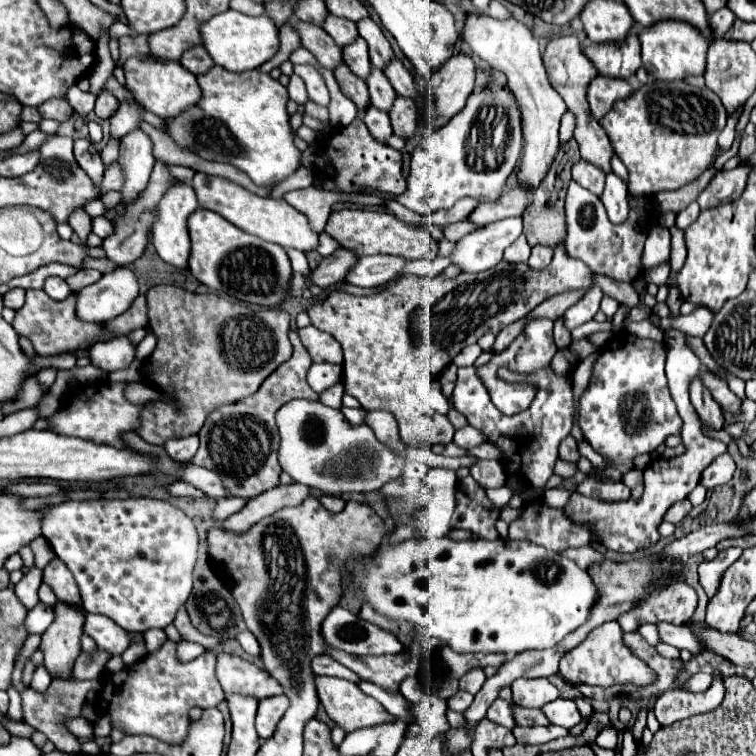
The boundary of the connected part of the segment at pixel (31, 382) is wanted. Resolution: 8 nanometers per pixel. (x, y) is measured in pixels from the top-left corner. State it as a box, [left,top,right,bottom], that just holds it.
[3,377,47,415]

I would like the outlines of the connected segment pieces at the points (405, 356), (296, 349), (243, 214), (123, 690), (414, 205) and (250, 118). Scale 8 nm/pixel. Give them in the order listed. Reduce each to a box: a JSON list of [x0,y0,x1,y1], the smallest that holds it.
[[305,245,591,447],[193,331,319,499],[193,173,319,253],[83,639,223,745],[395,89,521,215],[167,65,301,187]]

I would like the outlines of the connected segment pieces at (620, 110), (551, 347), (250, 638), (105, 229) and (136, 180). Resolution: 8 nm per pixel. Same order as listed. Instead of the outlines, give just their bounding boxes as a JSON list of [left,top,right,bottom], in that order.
[[601,81,727,195],[493,319,557,373],[237,629,261,657],[91,215,113,239],[119,127,153,203]]

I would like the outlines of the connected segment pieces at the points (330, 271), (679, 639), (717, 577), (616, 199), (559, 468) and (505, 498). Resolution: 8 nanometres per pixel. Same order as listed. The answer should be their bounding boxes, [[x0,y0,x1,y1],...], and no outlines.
[[311,247,359,287],[657,623,703,655],[699,547,743,599],[601,171,629,223],[555,458,577,477],[487,487,511,507]]

